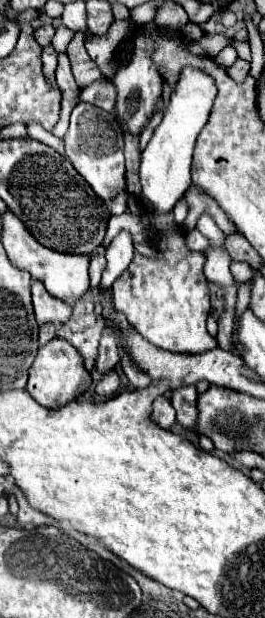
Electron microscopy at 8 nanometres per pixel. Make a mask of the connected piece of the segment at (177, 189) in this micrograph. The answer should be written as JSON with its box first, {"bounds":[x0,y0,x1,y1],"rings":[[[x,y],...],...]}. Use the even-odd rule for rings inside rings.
{"bounds":[140,67,216,215],"rings":[[[186,67],[182,71],[176,91],[170,95],[170,105],[164,113],[162,123],[154,129],[154,135],[148,147],[142,153],[140,161],[140,185],[142,185],[142,199],[150,213],[164,215],[174,209],[178,199],[184,191],[192,185],[190,181],[190,165],[192,165],[192,151],[198,133],[208,121],[208,113],[216,95],[214,81],[210,75],[202,71],[194,71],[194,67]]]}

